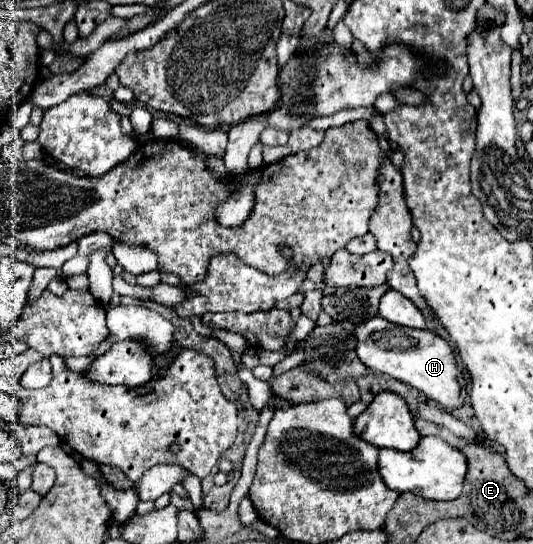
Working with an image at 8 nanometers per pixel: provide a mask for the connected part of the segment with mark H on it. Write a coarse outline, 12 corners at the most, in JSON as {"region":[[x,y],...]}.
{"region":[[357,323],[357,357],[427,399],[463,403],[453,349],[429,329]]}

